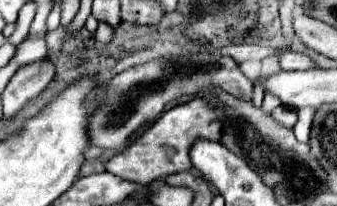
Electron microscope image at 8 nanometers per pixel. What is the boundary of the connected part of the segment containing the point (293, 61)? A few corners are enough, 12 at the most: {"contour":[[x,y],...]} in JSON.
{"contour":[[297,51],[283,53],[281,69],[317,67],[313,59]]}

